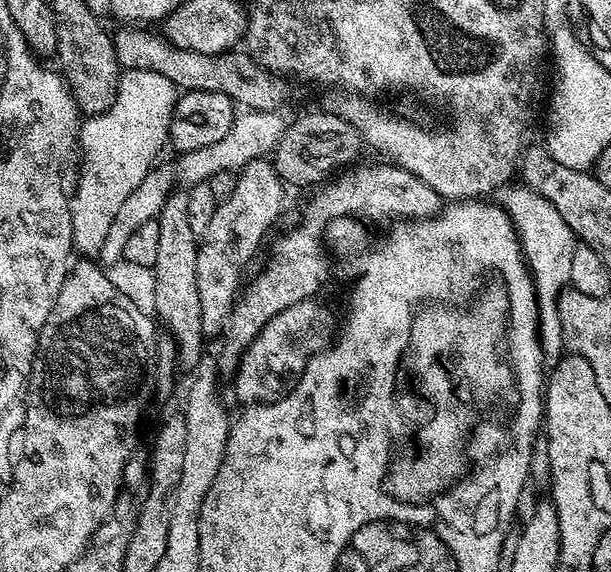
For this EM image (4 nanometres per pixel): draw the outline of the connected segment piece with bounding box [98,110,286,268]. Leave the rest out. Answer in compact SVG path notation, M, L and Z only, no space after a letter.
M241 111L230 126L230 131L220 141L213 142L211 146L202 146L202 150L179 153L173 164L161 163L148 172L146 178L142 178L142 182L138 182L138 187L130 193L130 198L126 198L126 202L122 202L122 206L118 206L118 214L114 214L114 221L110 224L109 233L106 234L102 250L98 254L99 263L111 268L110 266L116 262L118 264L123 261L126 241L130 238L130 234L134 234L134 230L138 230L138 226L142 226L142 222L159 217L166 198L172 195L177 186L203 184L214 174L223 172L239 173L240 169L246 167L250 162L271 157L276 143L282 138L286 127L286 120L283 120L280 115L279 111Z

